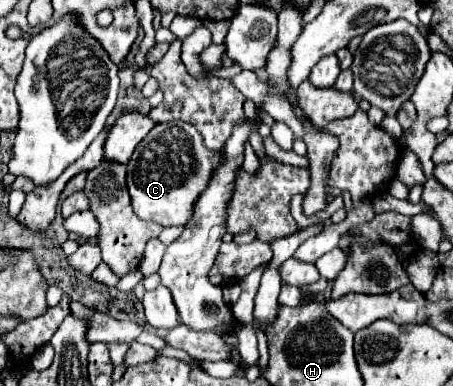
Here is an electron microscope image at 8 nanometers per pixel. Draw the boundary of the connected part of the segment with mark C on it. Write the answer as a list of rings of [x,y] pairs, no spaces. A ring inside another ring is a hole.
[[[183,120],[163,122],[157,124],[135,148],[129,164],[127,164],[127,188],[129,196],[133,200],[133,212],[141,220],[153,220],[161,226],[181,226],[189,220],[189,212],[193,212],[193,200],[205,190],[205,184],[209,182],[209,176],[213,174],[213,168],[221,164],[221,152],[209,152],[209,150],[197,150],[197,128]]]

